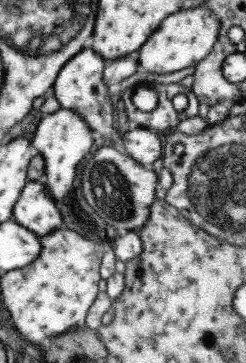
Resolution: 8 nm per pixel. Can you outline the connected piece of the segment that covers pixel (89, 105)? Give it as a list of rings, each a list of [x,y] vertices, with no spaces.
[[[82,48],[79,54],[74,54],[57,73],[54,84],[54,97],[60,104],[60,108],[75,111],[86,123],[89,129],[97,137],[99,134],[109,138],[111,145],[117,142],[116,149],[126,154],[121,147],[121,138],[117,131],[113,130],[113,111],[115,108],[111,105],[107,86],[102,79],[102,70],[104,67],[104,58],[99,56],[91,48]]]

